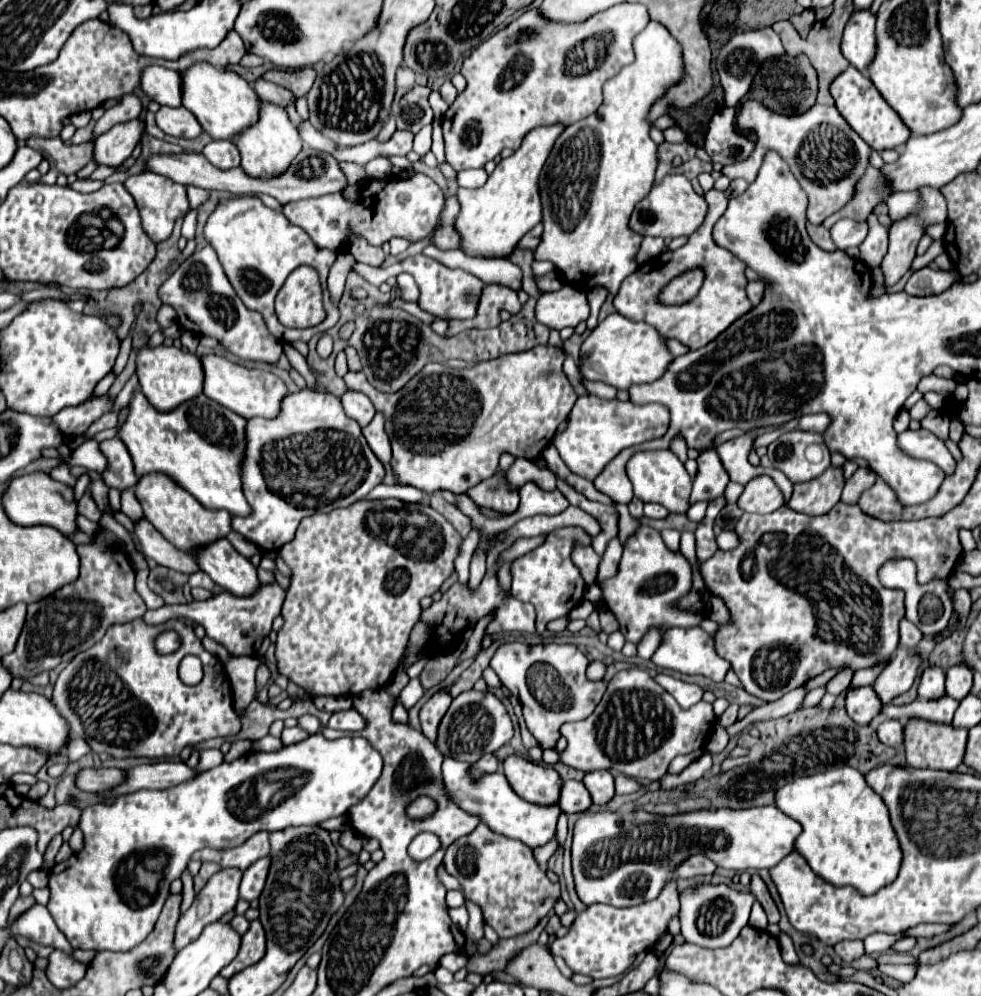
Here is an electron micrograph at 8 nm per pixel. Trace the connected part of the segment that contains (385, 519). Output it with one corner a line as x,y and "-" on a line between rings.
385,499
385,501
357,501
345,509
333,509
331,513
315,513
307,519
301,521
295,537
283,545
279,549
279,557
285,559
285,563
291,567
293,577
291,577
291,585
287,591
287,599
283,603
283,627
277,633
277,669
281,675
285,675
287,679
291,679
293,683
297,683
301,689
311,691
315,697
317,695
333,695
333,697
353,697
359,695
365,689
379,689
385,687
385,683
389,683
389,679
393,677
393,673
399,667
403,649
407,647
411,629
415,627
415,623
419,621
421,615
421,605
419,601
427,595
433,595
435,591
439,591
441,583
455,571
453,561
457,557
459,551
459,543
461,543
461,535
453,529
453,525
439,515
435,509
427,507
427,505
411,505
411,503
403,503
397,499

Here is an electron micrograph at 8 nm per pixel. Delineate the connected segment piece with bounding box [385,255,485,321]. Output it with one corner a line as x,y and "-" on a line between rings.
425,255
409,257
409,259
401,261
401,263
385,267
385,269
387,269
389,275
399,275
399,273
405,271
415,279
415,283
417,283
417,287
421,291
421,295
417,299
417,305
423,311
427,311
427,313
431,313
431,315
435,315
439,319
445,319
445,321
475,317
477,305
479,305
479,295
481,295
485,283
479,283
479,279
473,277
471,273
467,273
463,269
449,269
449,267
441,265
439,261
429,259

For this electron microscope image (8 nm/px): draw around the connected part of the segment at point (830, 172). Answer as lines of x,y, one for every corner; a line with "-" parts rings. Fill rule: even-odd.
749,99
741,105
737,113
737,129
739,131
753,131
757,135
755,139
755,151
751,153
751,159
745,159
743,163
733,163
723,167
723,175
729,179
745,179
747,183
755,181
757,171
761,167
763,155
769,149
775,149
789,165
791,173
799,179
801,187
809,195
809,207
807,207
807,219
813,225
821,225
831,213
839,211
853,195
855,183
865,173
865,167
869,165
869,153
871,147
847,125
847,121
841,119
841,113
835,107
825,105
813,105
811,111
803,115
779,115
755,99

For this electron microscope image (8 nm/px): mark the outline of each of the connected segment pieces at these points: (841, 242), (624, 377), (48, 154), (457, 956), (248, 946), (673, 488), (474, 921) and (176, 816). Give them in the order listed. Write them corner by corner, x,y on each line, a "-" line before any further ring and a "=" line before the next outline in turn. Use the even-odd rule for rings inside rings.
839,219
833,227
831,227
831,237
835,241
835,245
839,249
847,249
847,247
859,247
863,243
863,239
867,237
869,225
867,221
855,221
855,219
=
613,313
601,321
581,345
581,375
591,381
605,381
617,389
629,389
635,383
651,383
659,379
663,371
667,371
669,361
673,361
665,343
667,339
655,327
-
605,359
607,370
601,369
=
31,137
27,139
27,145
39,151
51,163
49,173
39,177
39,183
45,185
53,185
61,173
71,175
79,171
85,163
91,161
91,153
93,153
93,143
67,145
61,141
61,137
53,137
53,139
=
463,952
450,953
441,958
441,965
443,965
447,971
457,973
461,967
467,965
467,959
469,959
469,957
=
257,919
251,921
249,931
243,935
241,949
239,949
237,957
219,975
225,977
225,979
231,979
235,973
243,971
245,967
259,963
259,959
263,959
263,955
265,955
265,931
263,931
263,925
=
639,451
627,463
627,475
633,483
635,495
643,503
659,503
669,513
687,513
691,507
691,477
673,451
=
465,901
465,907
469,911
469,927
465,931
465,937
473,939
473,941
479,941
479,939
483,939
483,913
481,913
481,907
471,903
471,901
=
321,733
317,735
311,735
307,737
305,741
301,743
295,743
295,745
289,745
285,749
279,749
279,751
271,751
271,753
247,753
231,763
221,763
201,775
197,775
195,779
189,779
187,783
181,783
179,787
171,787
171,789
161,789
161,791
147,791
147,789
141,789
137,793
131,793
131,795
123,795
119,799
115,799
113,803
95,803
91,807
87,807
83,813
81,813
81,819
79,819
79,827
85,835
85,847
81,853
75,853
71,855
65,863
57,863
51,871
49,871
49,889
51,889
51,899
49,899
49,913
53,915
57,927
63,931
63,935
69,939
71,947
73,949
93,949
93,951
129,951
133,949
135,945
139,945
155,927
155,921
163,909
163,903
169,895
169,885
173,879
179,879
183,869
187,867
189,863
189,857
199,851
199,849
205,849
205,847
211,847
211,849
225,849
225,847
237,847
241,843
245,843
251,835
255,835
257,831
281,831
281,829
287,829
287,827
301,827
301,825
317,825
325,819
331,819
331,817
339,817
339,815
345,815
349,807
357,805
371,789
371,785
375,785
375,781
379,779
381,775
381,769
383,769
383,761
381,761
381,755
379,751
375,751
367,739
363,737
343,737
343,739
337,739
337,741
329,741
325,739

